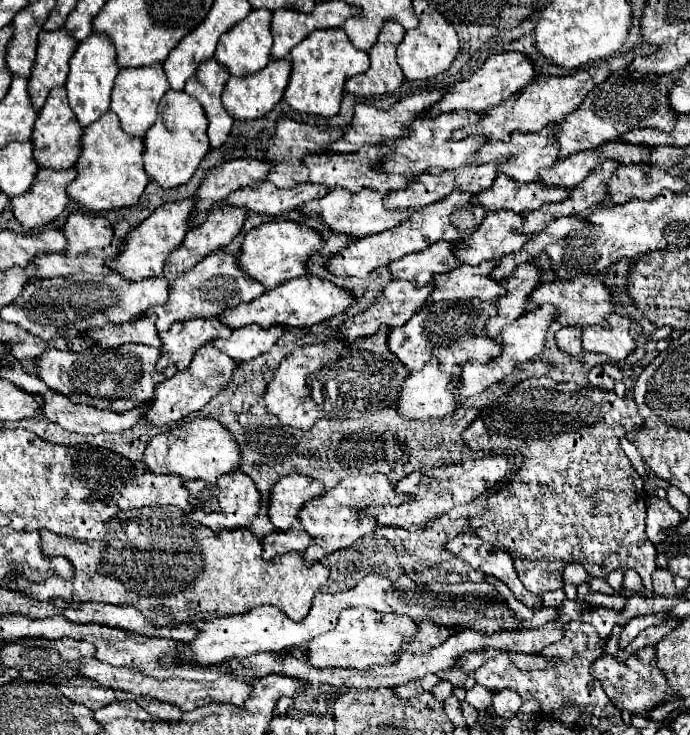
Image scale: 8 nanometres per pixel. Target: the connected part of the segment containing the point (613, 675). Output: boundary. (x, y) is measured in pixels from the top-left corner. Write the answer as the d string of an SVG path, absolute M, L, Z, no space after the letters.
M644 647L636 653L632 653L626 661L618 661L616 657L604 653L602 657L598 657L592 663L592 677L602 681L606 695L620 711L636 713L636 715L642 715L644 719L648 719L648 713L654 707L668 703L668 679L664 679L660 667L656 667L654 647Z

